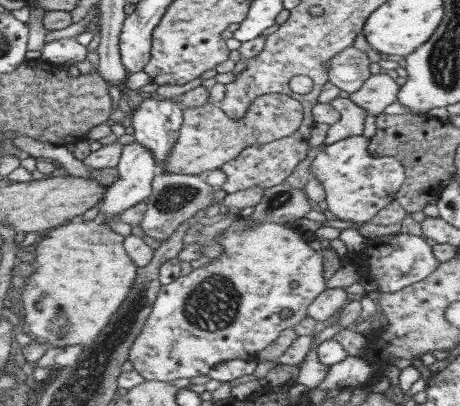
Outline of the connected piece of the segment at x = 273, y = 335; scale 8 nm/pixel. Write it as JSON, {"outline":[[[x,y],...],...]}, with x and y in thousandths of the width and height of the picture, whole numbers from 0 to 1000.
{"outline":[[[520,530],[520,537],[504,547],[504,554],[485,567],[487,579],[478,584],[472,599],[483,606],[483,626],[467,633],[454,650],[448,650],[417,667],[402,680],[385,685],[376,697],[352,702],[333,751],[333,764],[317,788],[311,813],[291,842],[283,860],[280,887],[291,899],[291,911],[300,914],[317,938],[370,941],[393,936],[396,931],[420,933],[430,926],[454,924],[457,911],[500,887],[550,887],[561,877],[574,857],[593,847],[622,808],[639,805],[667,778],[670,754],[691,732],[704,714],[711,712],[711,697],[700,682],[700,626],[685,618],[670,603],[665,581],[652,567],[646,567],[635,554],[615,554],[596,549],[596,544],[578,544],[557,554],[535,554],[530,537]]]}

